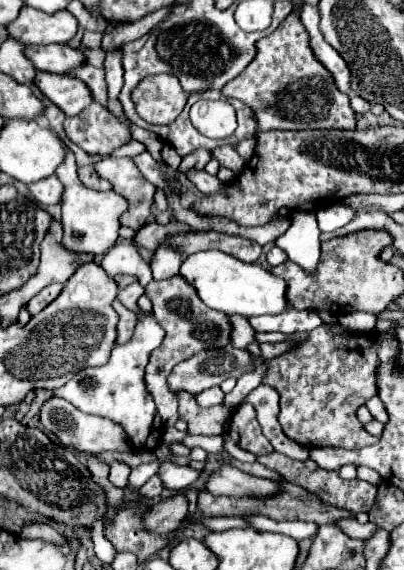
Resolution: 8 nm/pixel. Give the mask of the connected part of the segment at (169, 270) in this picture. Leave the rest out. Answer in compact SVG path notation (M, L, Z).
M159 247L155 251L153 263L151 263L155 279L159 279L159 277L173 277L173 275L179 273L179 267L181 267L181 257L177 255L177 251L163 249L163 247Z

